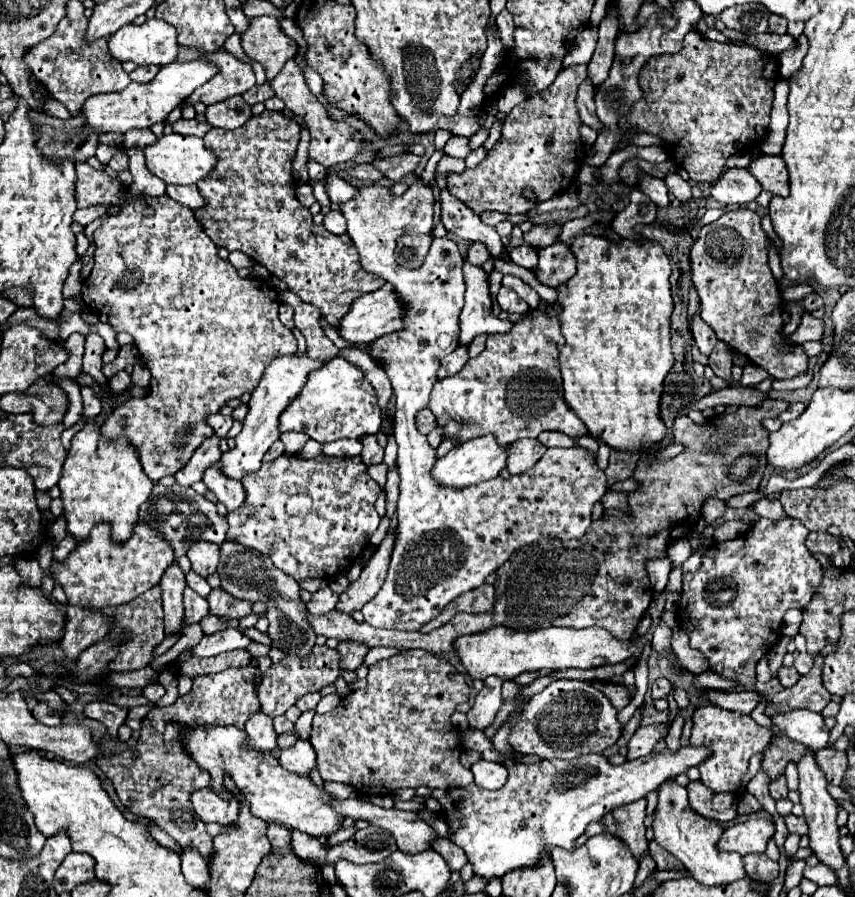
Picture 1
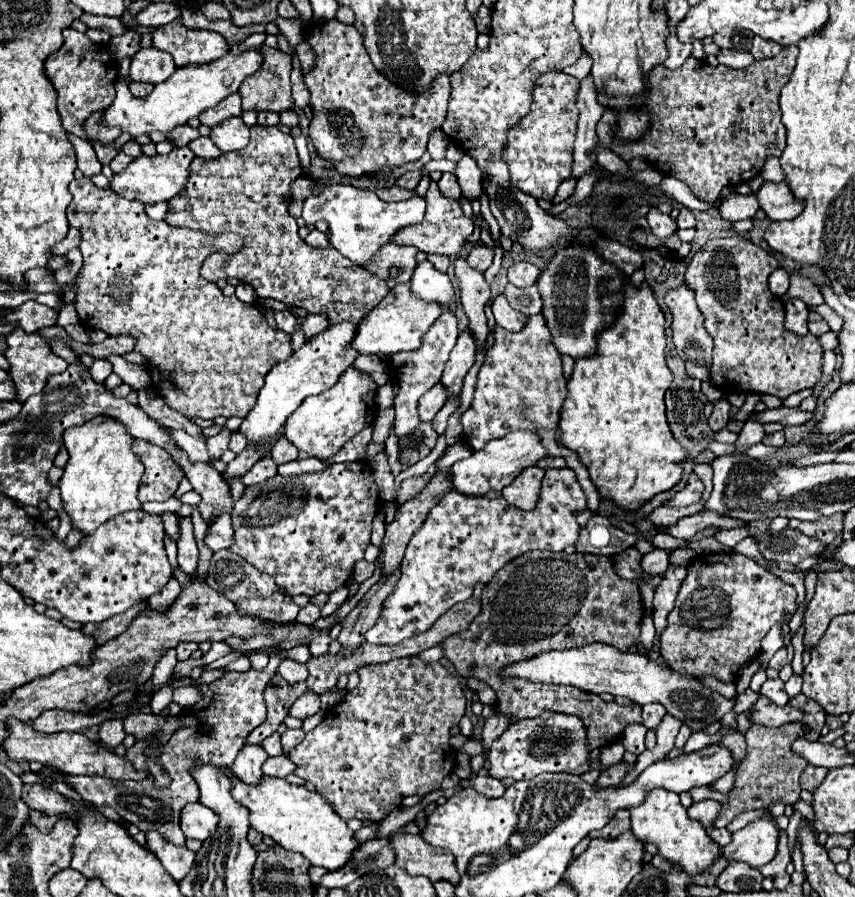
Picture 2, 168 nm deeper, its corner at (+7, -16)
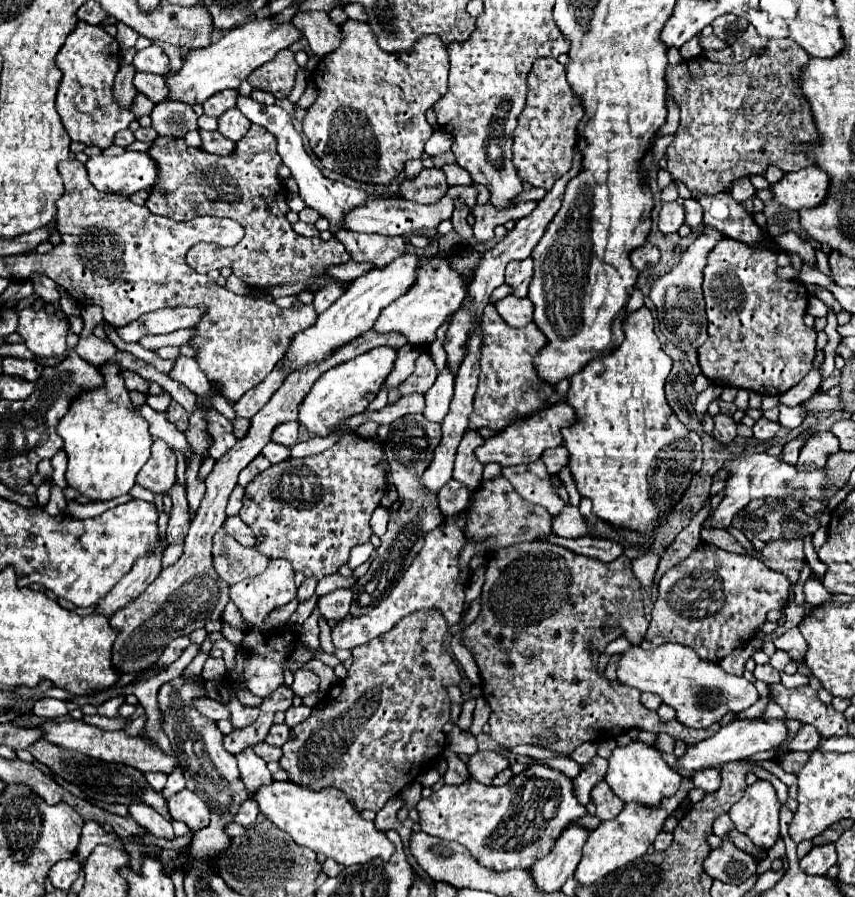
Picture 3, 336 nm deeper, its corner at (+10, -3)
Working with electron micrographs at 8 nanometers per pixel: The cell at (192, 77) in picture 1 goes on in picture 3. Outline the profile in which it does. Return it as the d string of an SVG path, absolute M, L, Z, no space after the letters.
M257 19L247 25L233 27L227 31L217 43L211 43L209 47L195 49L183 57L183 65L175 73L165 75L165 83L169 87L167 101L183 101L187 105L201 105L211 95L223 91L223 89L237 89L243 79L263 63L271 61L277 51L287 49L293 41L299 39L299 31L293 27L293 23L273 23L271 19Z

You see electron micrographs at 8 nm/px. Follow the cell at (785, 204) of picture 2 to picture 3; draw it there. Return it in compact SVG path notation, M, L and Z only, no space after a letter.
M805 167L801 171L785 173L783 179L771 187L773 199L793 211L803 207L815 207L827 193L827 173L817 167Z

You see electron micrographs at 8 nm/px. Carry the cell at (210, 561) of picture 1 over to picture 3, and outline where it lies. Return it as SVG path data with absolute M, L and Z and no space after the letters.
M175 483L171 491L167 491L173 499L173 507L169 513L169 525L167 525L167 541L169 545L183 543L187 531L189 531L189 501L185 497L185 487Z

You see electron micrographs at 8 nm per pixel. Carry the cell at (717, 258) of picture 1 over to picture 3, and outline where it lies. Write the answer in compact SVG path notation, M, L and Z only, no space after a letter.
M723 237L707 255L703 269L703 293L709 319L709 339L699 347L699 367L713 385L747 389L763 395L781 395L795 387L809 371L817 351L815 329L803 323L807 311L807 291L795 281L783 281L775 275L777 251L769 245L747 245Z

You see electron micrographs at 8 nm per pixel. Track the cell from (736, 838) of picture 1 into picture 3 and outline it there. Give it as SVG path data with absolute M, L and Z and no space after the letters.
M757 781L747 787L741 801L729 809L737 831L747 835L755 847L769 849L779 839L779 799L769 781Z

